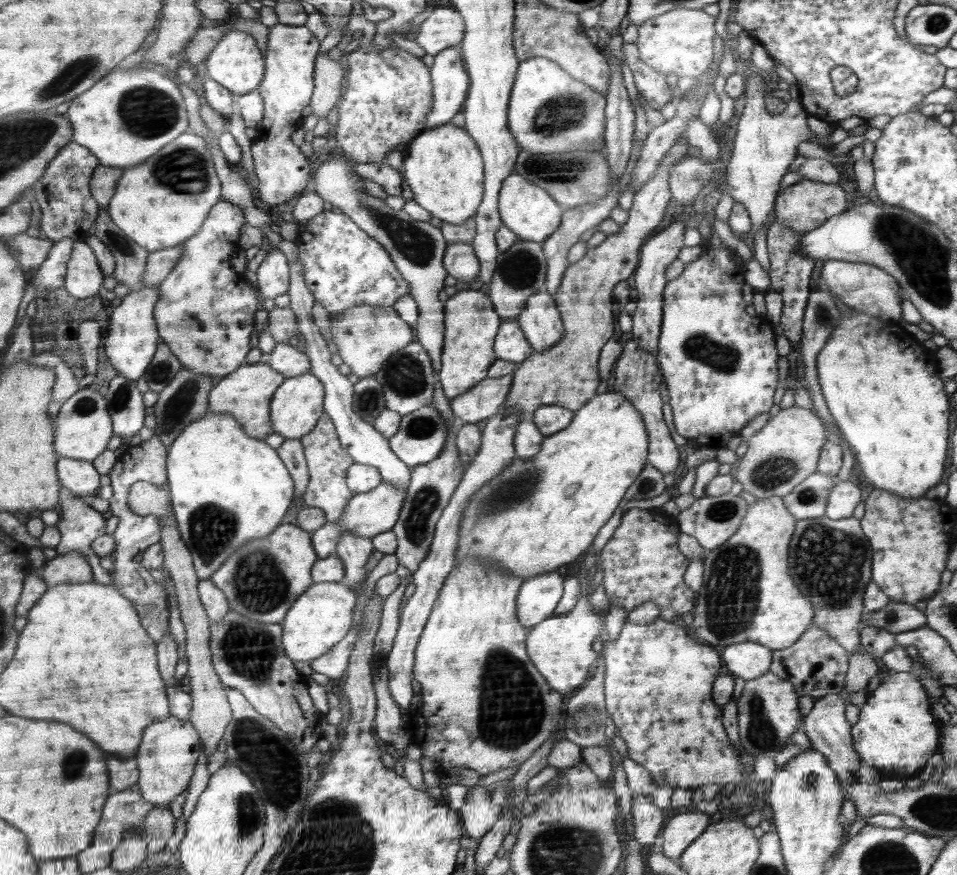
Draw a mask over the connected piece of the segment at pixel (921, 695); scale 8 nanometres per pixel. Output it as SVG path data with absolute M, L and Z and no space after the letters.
M897 672L890 675L884 684L874 683L869 690L869 698L860 710L858 722L854 724L852 747L860 755L862 765L872 766L880 773L884 772L884 776L904 781L918 776L918 770L922 770L930 756L938 752L941 738L938 726L938 720L932 716L927 690L910 672Z

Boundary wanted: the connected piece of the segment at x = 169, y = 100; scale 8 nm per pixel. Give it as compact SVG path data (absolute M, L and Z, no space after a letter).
M146 66L116 70L111 76L104 78L98 85L82 94L82 97L71 102L68 114L75 129L74 141L90 148L101 160L102 165L138 166L146 162L150 156L154 156L156 152L160 153L166 146L178 141L190 131L190 116L179 84L180 81L174 80L172 74L165 75L160 70Z

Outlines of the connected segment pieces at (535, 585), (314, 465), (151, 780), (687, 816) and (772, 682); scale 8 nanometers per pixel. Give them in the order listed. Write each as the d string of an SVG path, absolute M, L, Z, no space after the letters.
M554 570L525 580L517 595L517 619L526 629L533 629L556 614L564 596L565 578Z
M322 414L313 432L300 438L300 442L303 446L309 474L308 486L304 491L302 502L306 507L324 510L326 522L336 523L342 517L342 513L346 512L355 494L348 485L348 472L356 460L352 460L352 455L341 446L337 428L327 414Z
M174 714L150 726L137 756L141 770L139 785L146 800L158 807L171 808L170 802L176 796L180 796L186 789L190 790L201 760L202 746L201 734L194 723Z
M700 811L680 813L662 830L664 856L680 858L681 854L708 829L708 816Z
M772 672L746 681L746 686L737 700L738 732L743 748L756 758L782 750L788 737L800 729L804 718L798 710L799 697L790 682L782 681Z

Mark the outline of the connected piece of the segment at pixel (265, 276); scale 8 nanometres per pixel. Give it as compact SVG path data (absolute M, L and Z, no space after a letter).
M272 248L256 271L259 292L263 299L282 296L288 290L288 266L286 256Z

